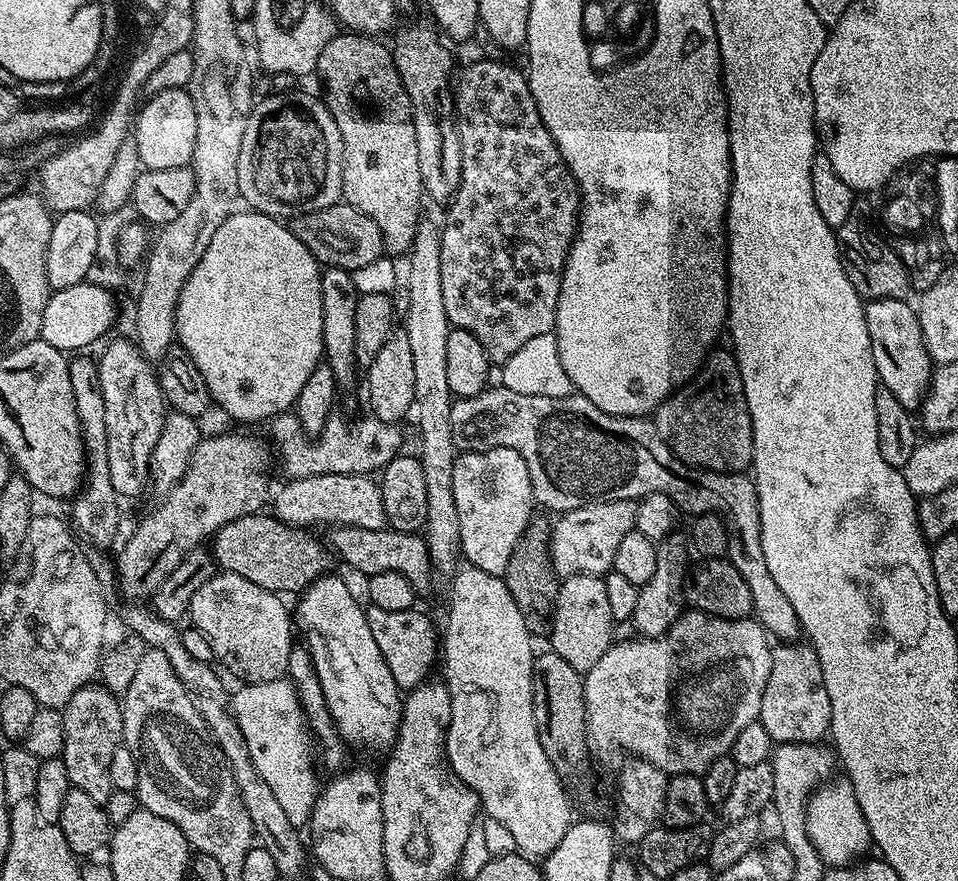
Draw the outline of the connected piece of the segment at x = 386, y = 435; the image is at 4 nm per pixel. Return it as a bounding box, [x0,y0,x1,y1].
[271,414,401,480]

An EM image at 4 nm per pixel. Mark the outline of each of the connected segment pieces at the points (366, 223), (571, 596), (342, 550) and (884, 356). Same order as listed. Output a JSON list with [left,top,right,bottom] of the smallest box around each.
[[290,202,385,273],[550,572,614,674],[327,524,434,590],[864,298,934,410]]

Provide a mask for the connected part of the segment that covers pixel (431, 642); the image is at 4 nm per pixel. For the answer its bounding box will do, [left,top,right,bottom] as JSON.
[366,607,438,690]

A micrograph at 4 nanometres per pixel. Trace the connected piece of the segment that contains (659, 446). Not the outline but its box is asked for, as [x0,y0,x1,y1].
[450,386,802,642]

